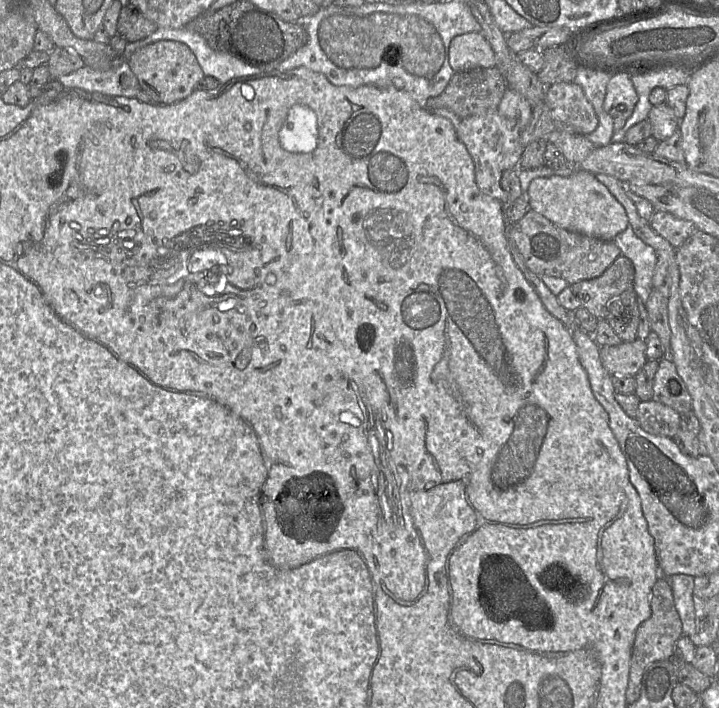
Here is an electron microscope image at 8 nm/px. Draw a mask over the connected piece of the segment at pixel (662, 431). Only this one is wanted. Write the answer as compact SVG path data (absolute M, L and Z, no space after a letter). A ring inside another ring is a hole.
M654 400L640 401L635 419L643 430L653 435L674 438L680 429L680 414Z

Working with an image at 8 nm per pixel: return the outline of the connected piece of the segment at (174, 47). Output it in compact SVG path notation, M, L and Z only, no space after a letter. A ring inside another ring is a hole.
M161 40L146 45L130 58L130 68L136 75L142 90L148 92L159 104L179 102L196 89L205 77L191 49L180 42Z

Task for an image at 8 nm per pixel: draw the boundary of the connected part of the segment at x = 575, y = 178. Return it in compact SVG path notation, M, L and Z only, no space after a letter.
M578 167L567 176L534 178L529 185L527 197L531 209L555 225L589 237L613 241L629 225L624 207L608 188L598 181L594 174Z

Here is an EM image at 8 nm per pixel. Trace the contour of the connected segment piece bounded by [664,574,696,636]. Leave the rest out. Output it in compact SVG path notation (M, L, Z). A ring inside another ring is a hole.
M687 574L664 576L672 588L674 602L679 613L683 635L691 636L696 632L696 616L693 603L694 577Z

